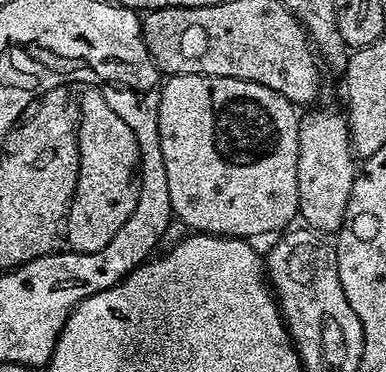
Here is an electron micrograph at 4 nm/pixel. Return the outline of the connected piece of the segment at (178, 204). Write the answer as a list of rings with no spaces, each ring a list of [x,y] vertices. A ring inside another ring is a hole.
[[[205,74],[171,75],[159,91],[158,136],[170,204],[173,215],[181,218],[189,231],[257,240],[263,234],[275,235],[297,221],[300,118],[294,103],[257,82]]]

